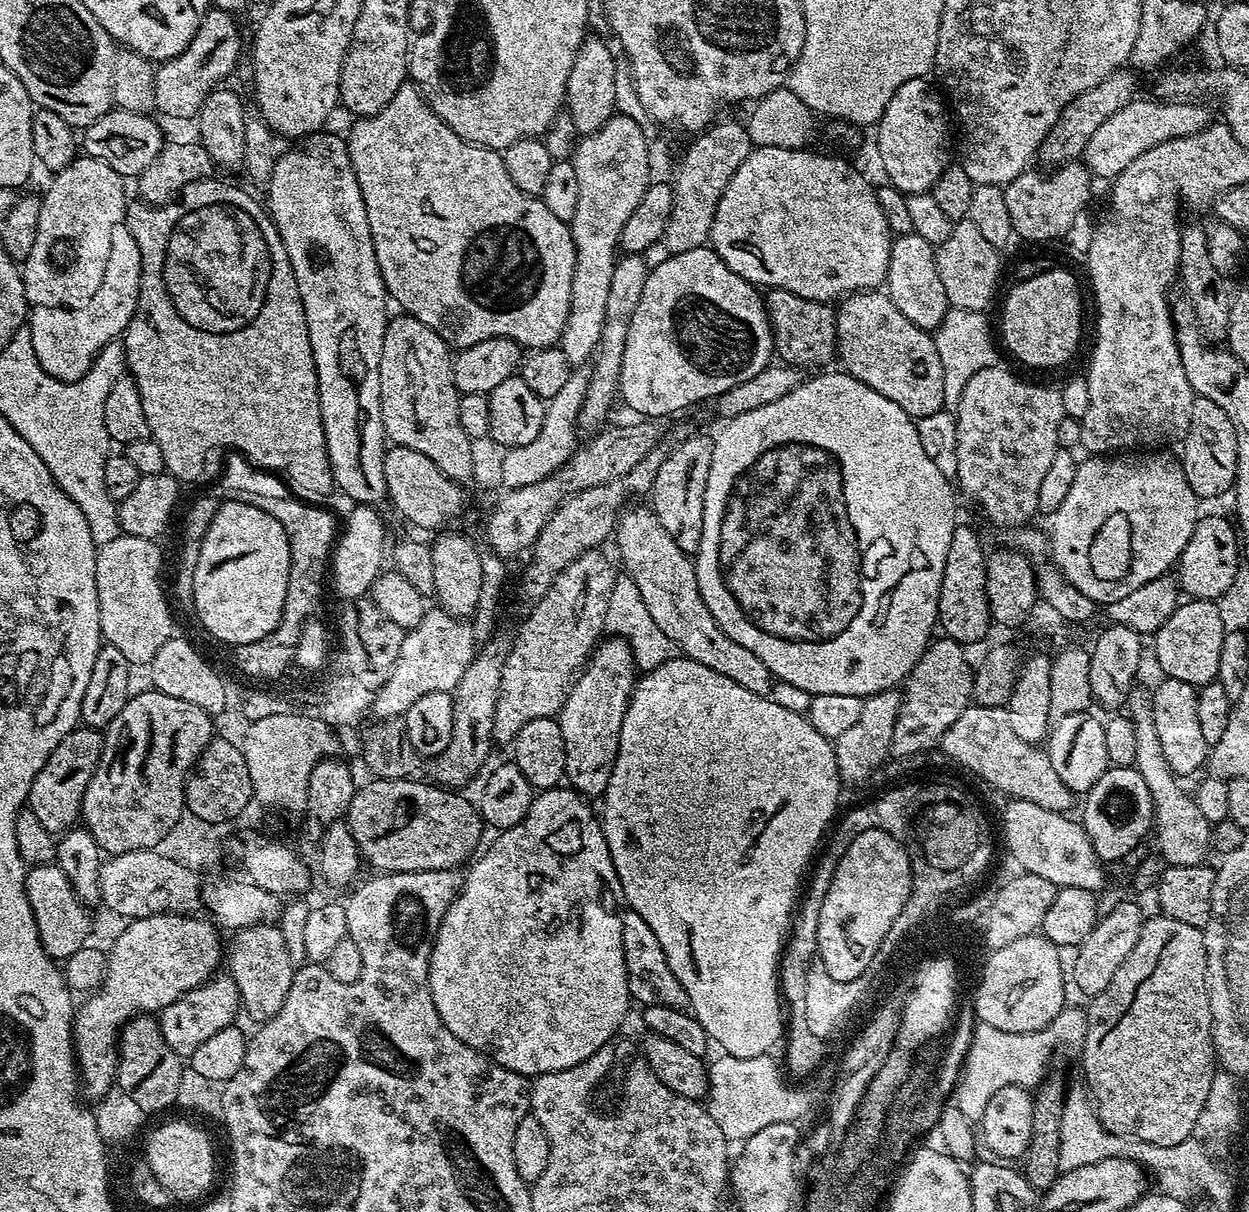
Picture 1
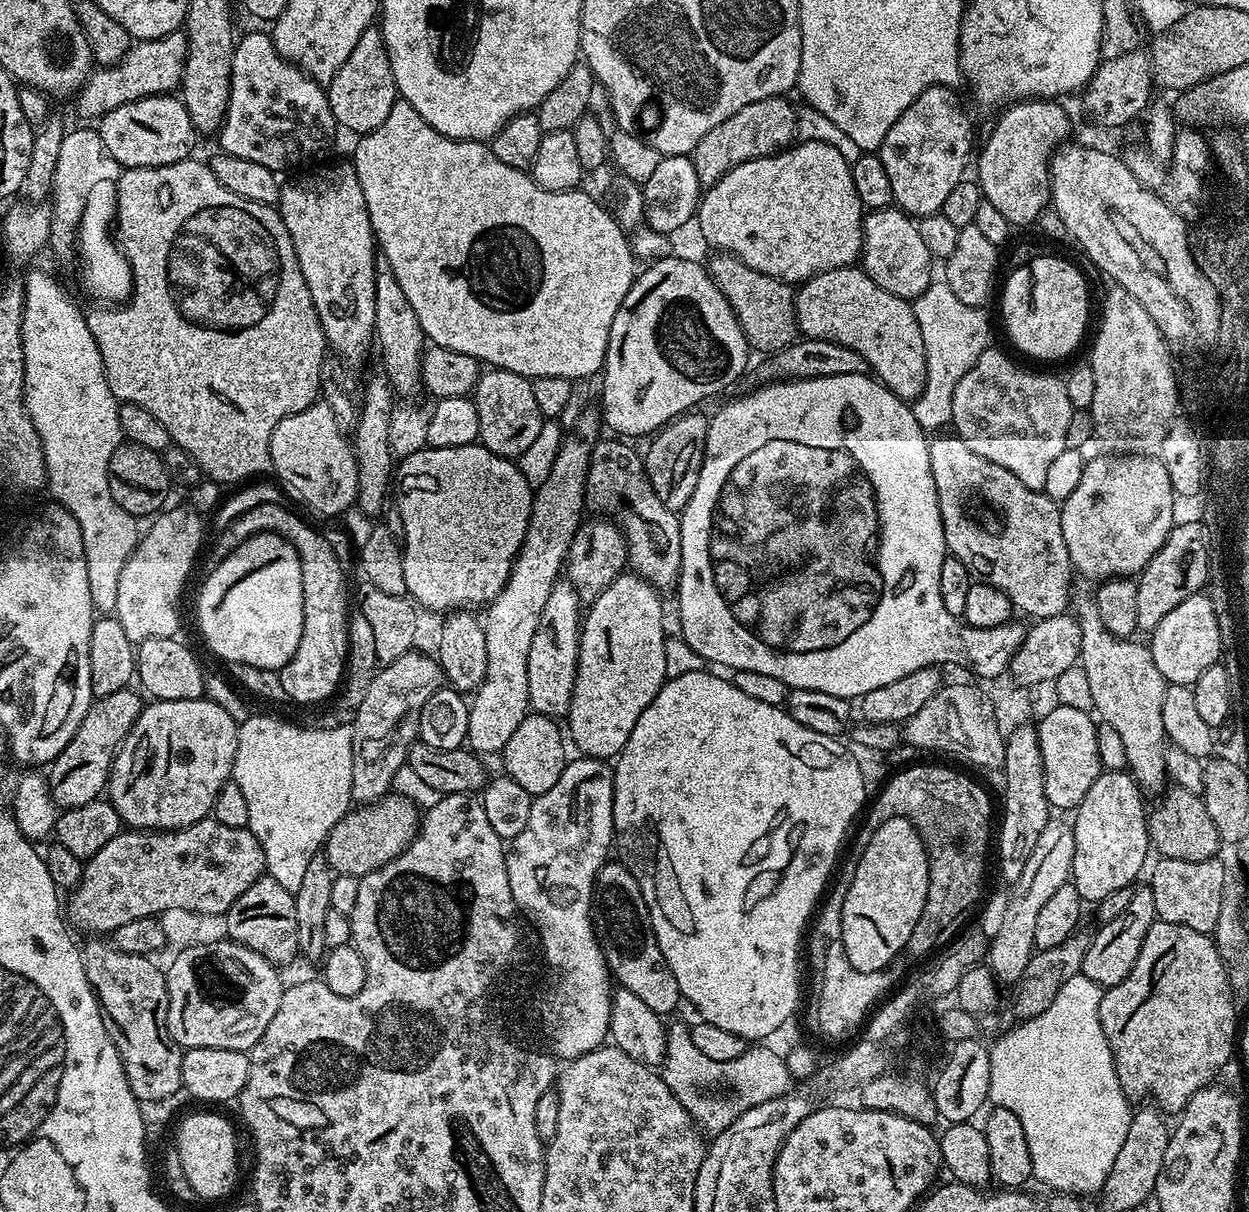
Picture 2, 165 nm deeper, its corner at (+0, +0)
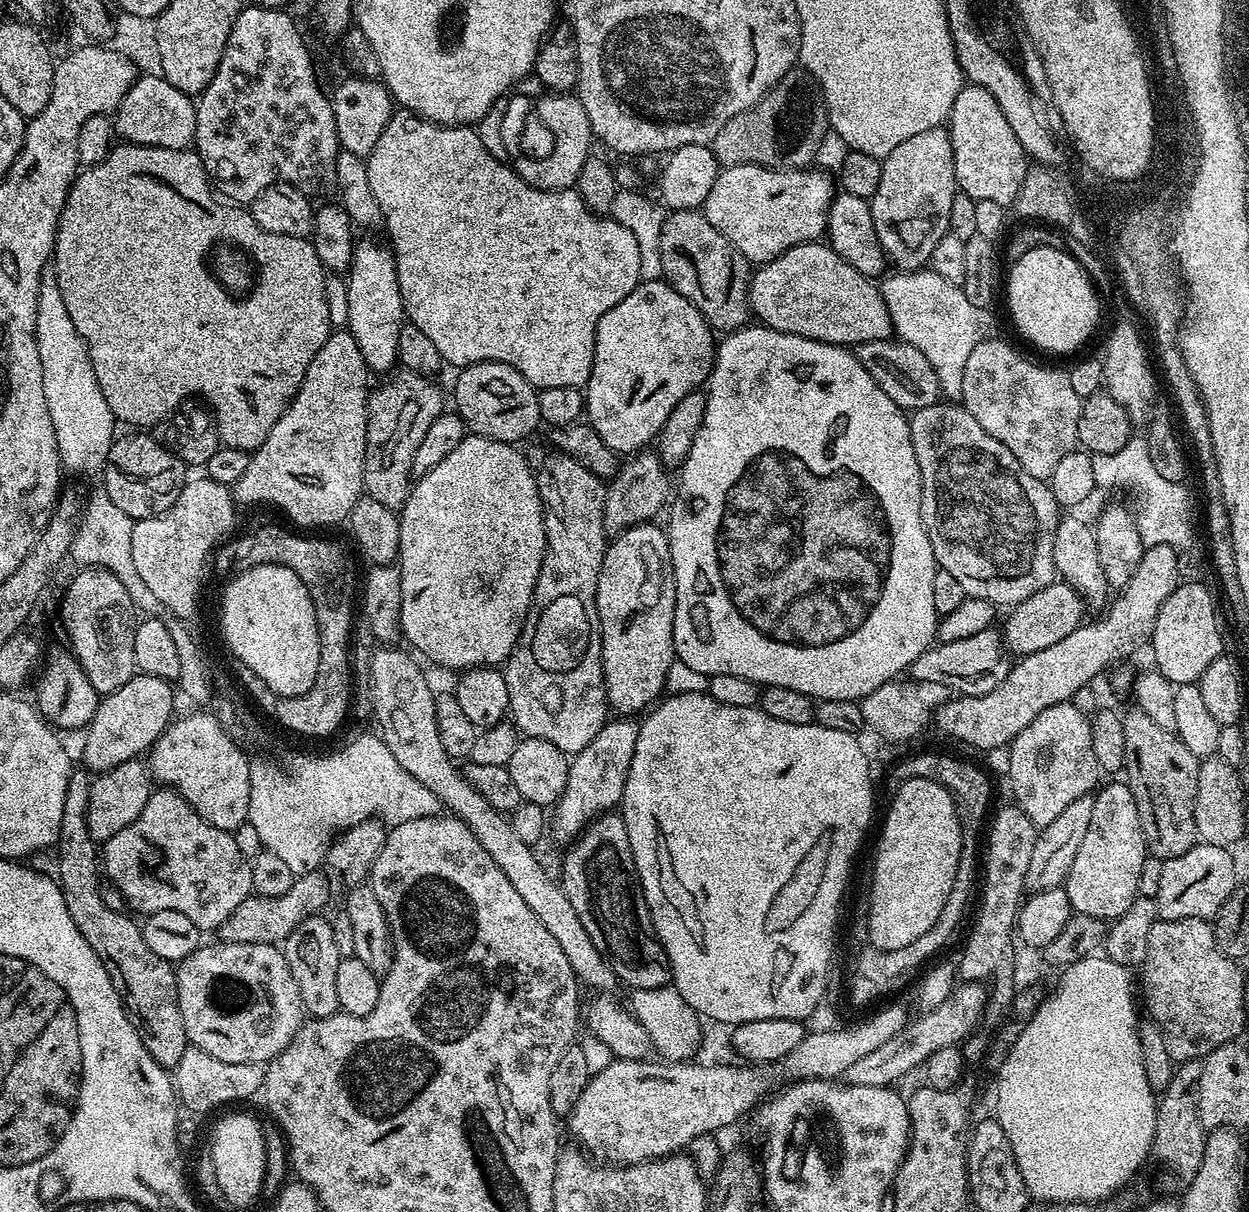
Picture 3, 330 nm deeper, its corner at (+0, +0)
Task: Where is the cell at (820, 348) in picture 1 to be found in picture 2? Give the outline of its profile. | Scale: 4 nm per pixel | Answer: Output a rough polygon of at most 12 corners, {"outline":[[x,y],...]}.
{"outline":[[731,252],[706,260],[749,349],[798,336],[793,285]]}

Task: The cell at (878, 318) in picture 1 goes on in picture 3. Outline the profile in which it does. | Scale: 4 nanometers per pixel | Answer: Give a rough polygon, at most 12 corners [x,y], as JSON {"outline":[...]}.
{"outline":[[827,243],[759,265],[765,328],[837,346],[893,339],[877,281]]}

